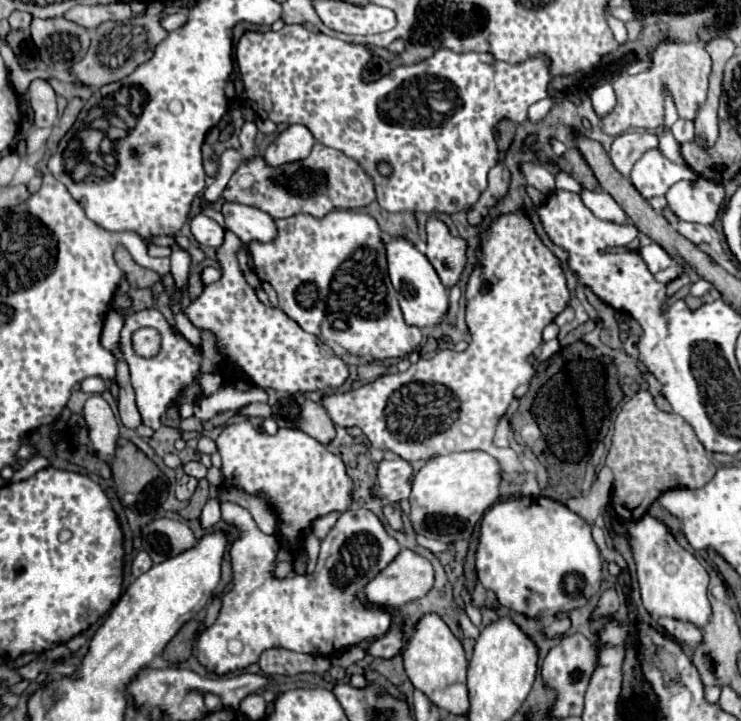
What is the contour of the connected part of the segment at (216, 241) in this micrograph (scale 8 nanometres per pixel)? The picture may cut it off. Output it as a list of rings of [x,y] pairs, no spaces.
[[[198,213],[190,219],[190,231],[200,245],[218,247],[224,241],[224,229],[210,217]]]

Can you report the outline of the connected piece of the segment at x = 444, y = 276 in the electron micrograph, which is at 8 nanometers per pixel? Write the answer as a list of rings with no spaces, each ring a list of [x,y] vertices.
[[[430,217],[426,221],[426,233],[426,257],[436,269],[442,285],[450,289],[460,281],[466,265],[466,241],[462,237],[450,235],[448,227],[436,217]]]

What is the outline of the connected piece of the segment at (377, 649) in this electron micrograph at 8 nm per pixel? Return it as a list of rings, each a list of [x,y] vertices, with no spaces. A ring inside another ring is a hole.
[[[392,625],[392,629],[388,633],[384,633],[384,637],[370,641],[368,653],[374,657],[396,657],[400,653],[400,647],[404,647],[400,627]]]

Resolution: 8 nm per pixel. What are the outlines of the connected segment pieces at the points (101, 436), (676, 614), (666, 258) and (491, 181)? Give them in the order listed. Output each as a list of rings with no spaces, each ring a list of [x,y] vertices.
[[[92,395],[86,401],[84,421],[88,427],[88,439],[94,453],[102,457],[106,463],[112,463],[120,431],[110,405],[100,395]]]
[[[644,515],[638,523],[630,523],[628,533],[632,539],[638,587],[644,609],[654,617],[672,617],[702,629],[710,619],[706,569],[692,553],[678,545],[678,541],[672,537],[668,527],[664,527],[664,523],[652,519],[650,515]]]
[[[650,243],[650,245],[642,247],[640,249],[640,257],[646,261],[650,273],[658,273],[658,271],[668,269],[672,265],[670,255],[660,245],[656,245],[656,243]]]
[[[498,163],[490,173],[488,173],[488,187],[486,193],[496,193],[500,197],[506,195],[510,185],[510,171],[504,163]]]

